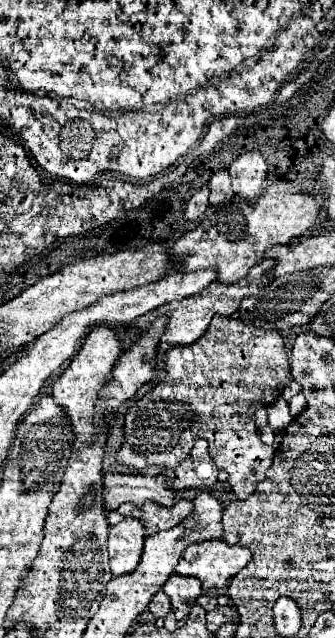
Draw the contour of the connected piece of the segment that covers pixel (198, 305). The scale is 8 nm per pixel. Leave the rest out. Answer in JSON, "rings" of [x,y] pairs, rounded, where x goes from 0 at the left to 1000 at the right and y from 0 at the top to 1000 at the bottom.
{"rings":[[[788,406],[782,412],[758,415],[734,437],[716,437],[710,444],[693,444],[693,447],[663,447],[651,440],[627,444],[627,450],[609,450],[597,459],[585,462],[567,462],[543,472],[519,472],[507,478],[496,478],[484,487],[472,487],[478,494],[496,494],[501,497],[501,506],[496,506],[496,516],[490,516],[490,525],[478,528],[478,538],[496,538],[507,544],[525,544],[525,541],[567,541],[579,538],[609,519],[615,513],[627,509],[627,500],[639,494],[693,494],[699,487],[710,487],[710,478],[728,466],[740,462],[764,462],[788,447],[806,444],[806,434],[794,431],[806,422],[818,418],[818,409],[812,406]]]}

